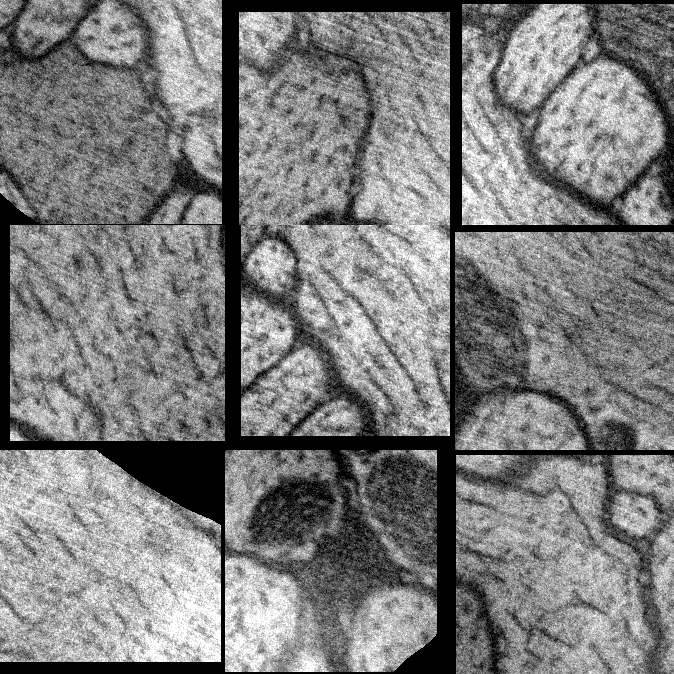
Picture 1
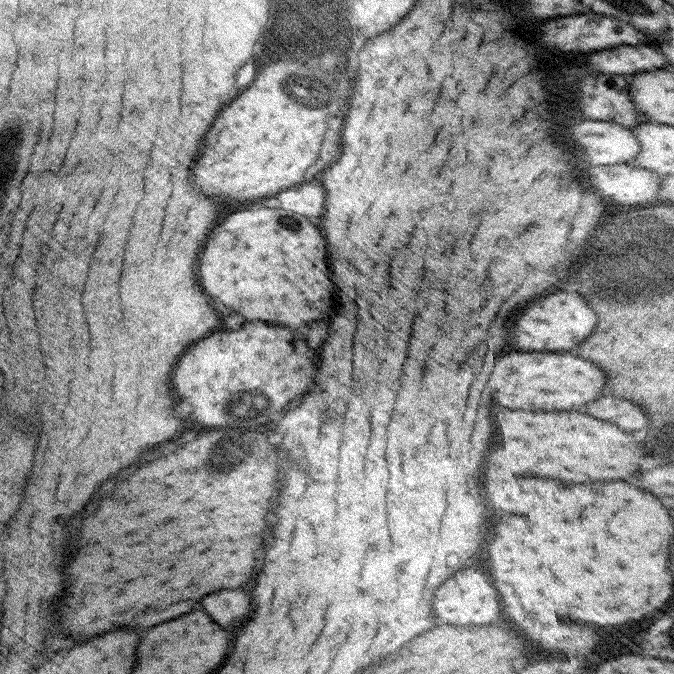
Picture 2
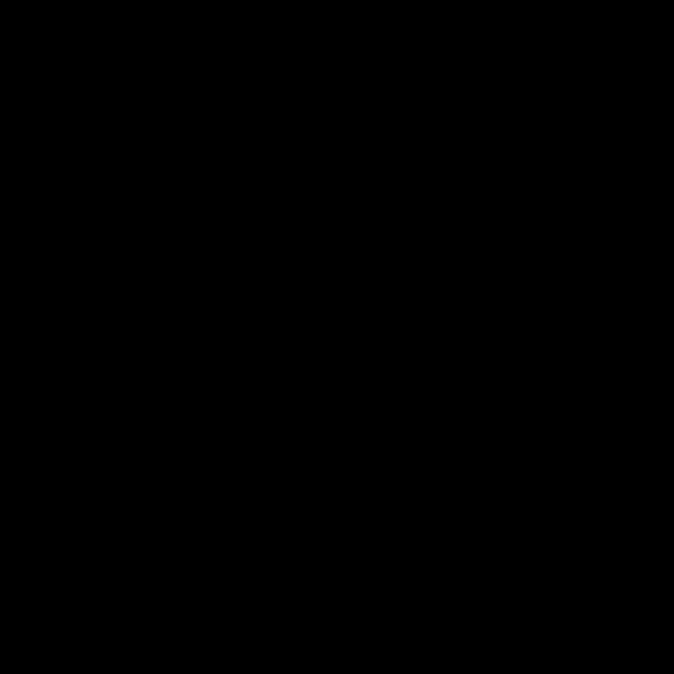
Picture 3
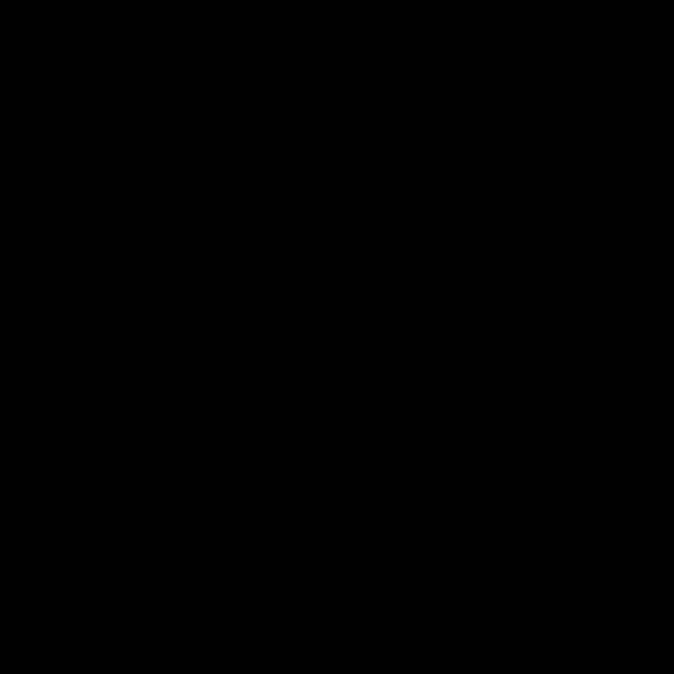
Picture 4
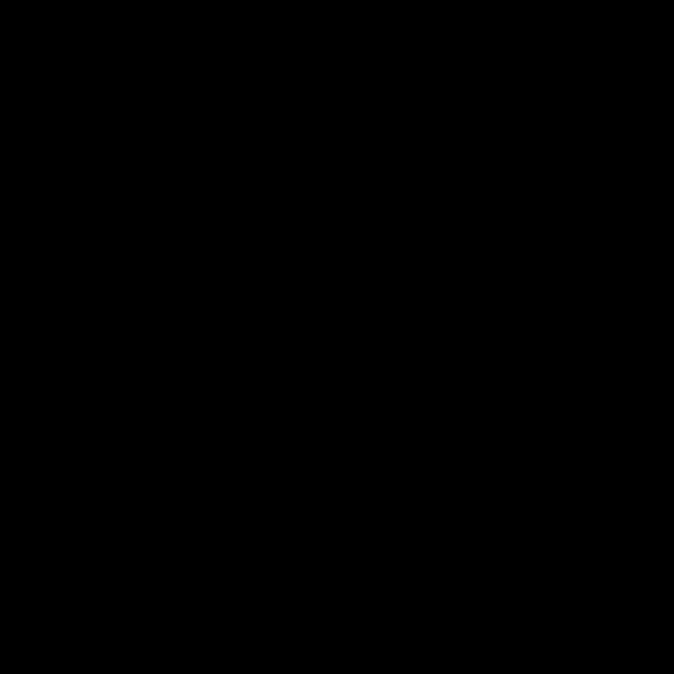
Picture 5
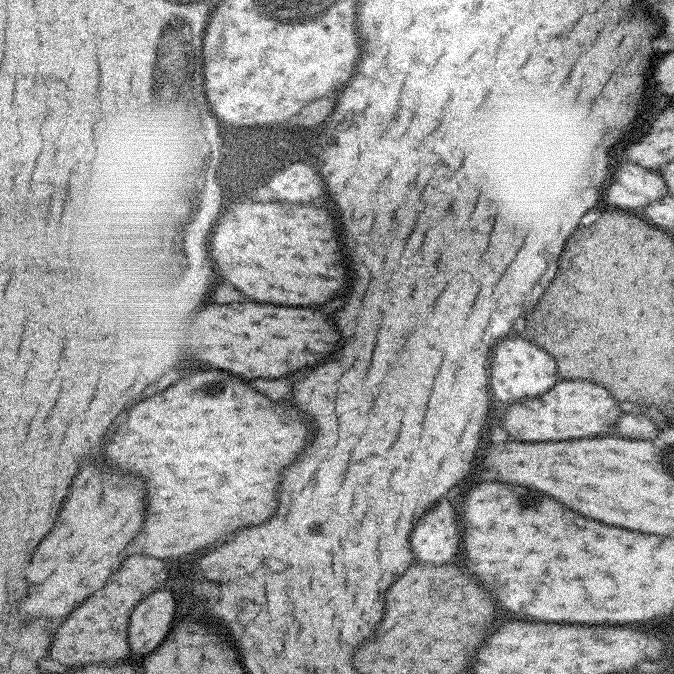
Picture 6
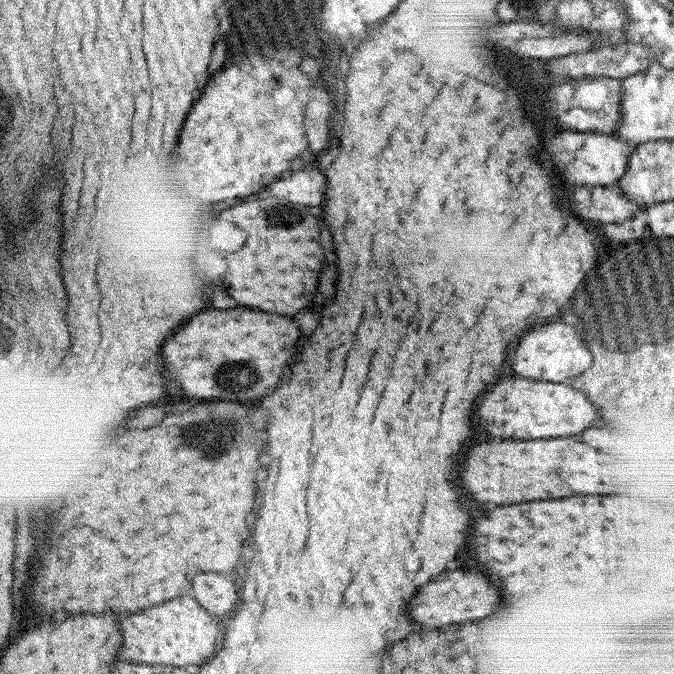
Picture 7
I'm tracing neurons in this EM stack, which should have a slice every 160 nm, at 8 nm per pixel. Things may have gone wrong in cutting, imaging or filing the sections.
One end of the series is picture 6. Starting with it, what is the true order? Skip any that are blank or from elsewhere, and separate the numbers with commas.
6, 1, 2, 7

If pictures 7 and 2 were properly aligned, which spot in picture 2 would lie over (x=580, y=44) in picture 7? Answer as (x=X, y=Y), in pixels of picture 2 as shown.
(x=571, y=40)

